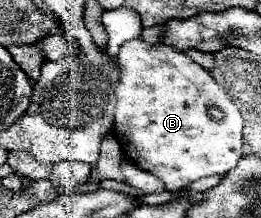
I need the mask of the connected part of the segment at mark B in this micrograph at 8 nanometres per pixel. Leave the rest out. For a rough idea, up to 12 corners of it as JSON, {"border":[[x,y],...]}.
{"border":[[118,52],[116,140],[166,190],[242,158],[242,114],[206,68]]}

